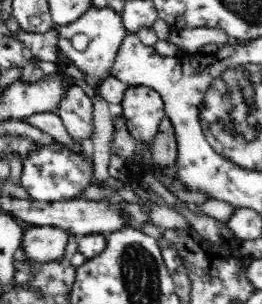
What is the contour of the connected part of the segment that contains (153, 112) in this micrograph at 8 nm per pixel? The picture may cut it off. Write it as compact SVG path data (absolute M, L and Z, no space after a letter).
M129 86L121 105L130 135L142 145L151 144L166 116L161 95L150 87Z

